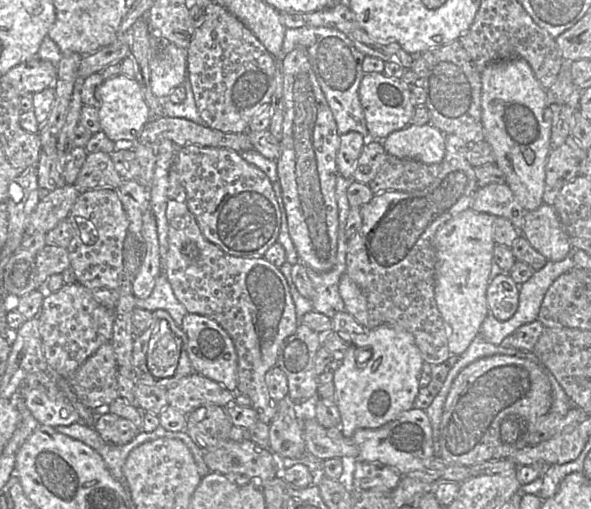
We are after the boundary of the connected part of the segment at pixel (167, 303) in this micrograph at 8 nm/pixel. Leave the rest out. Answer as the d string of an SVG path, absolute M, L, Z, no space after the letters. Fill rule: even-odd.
M163 271L157 277L153 291L148 298L139 299L135 297L135 306L151 312L163 309L170 314L180 328L183 318L188 313L184 305L175 296L172 286Z

